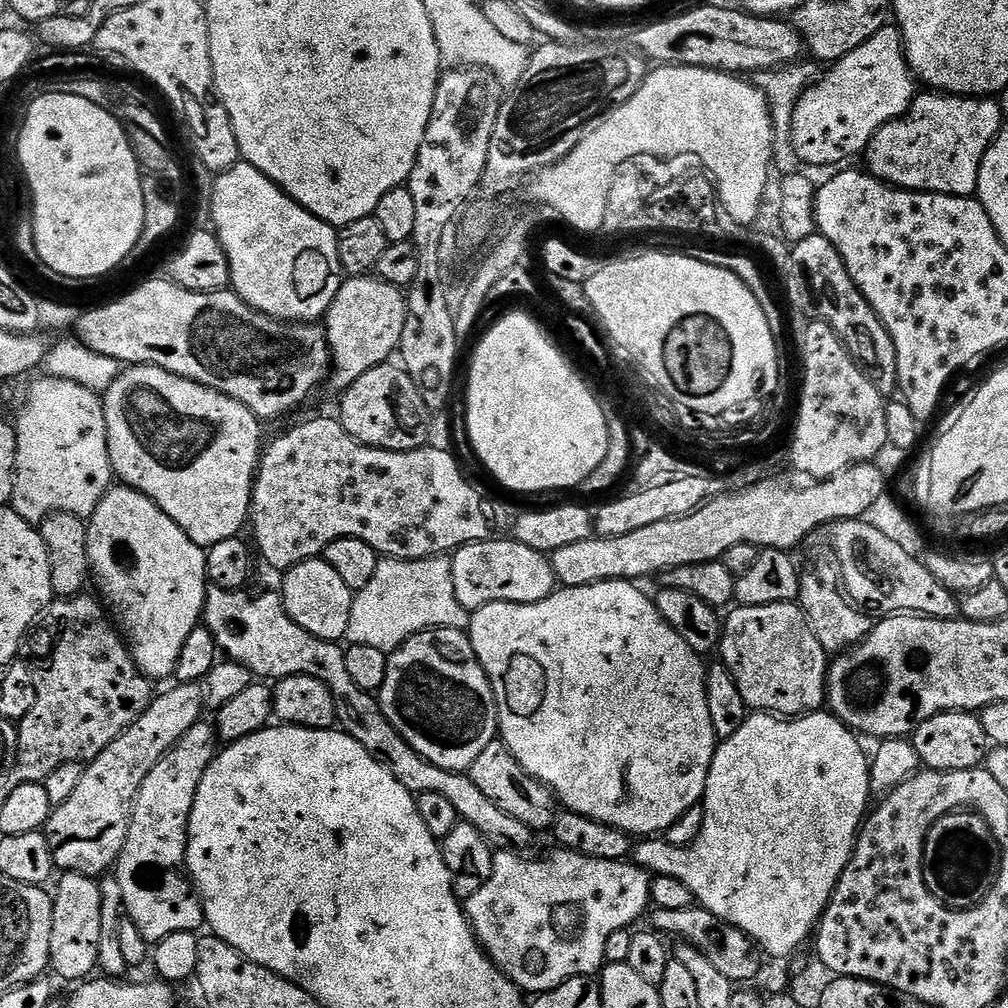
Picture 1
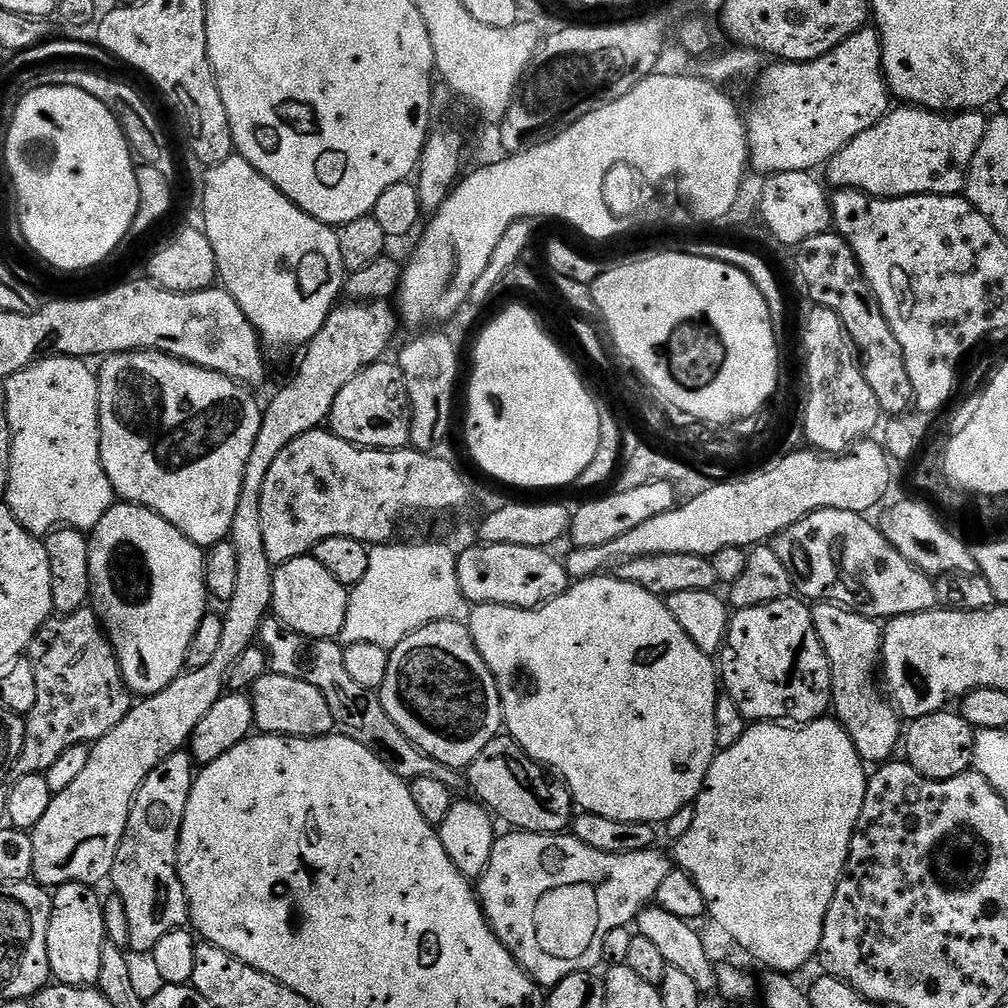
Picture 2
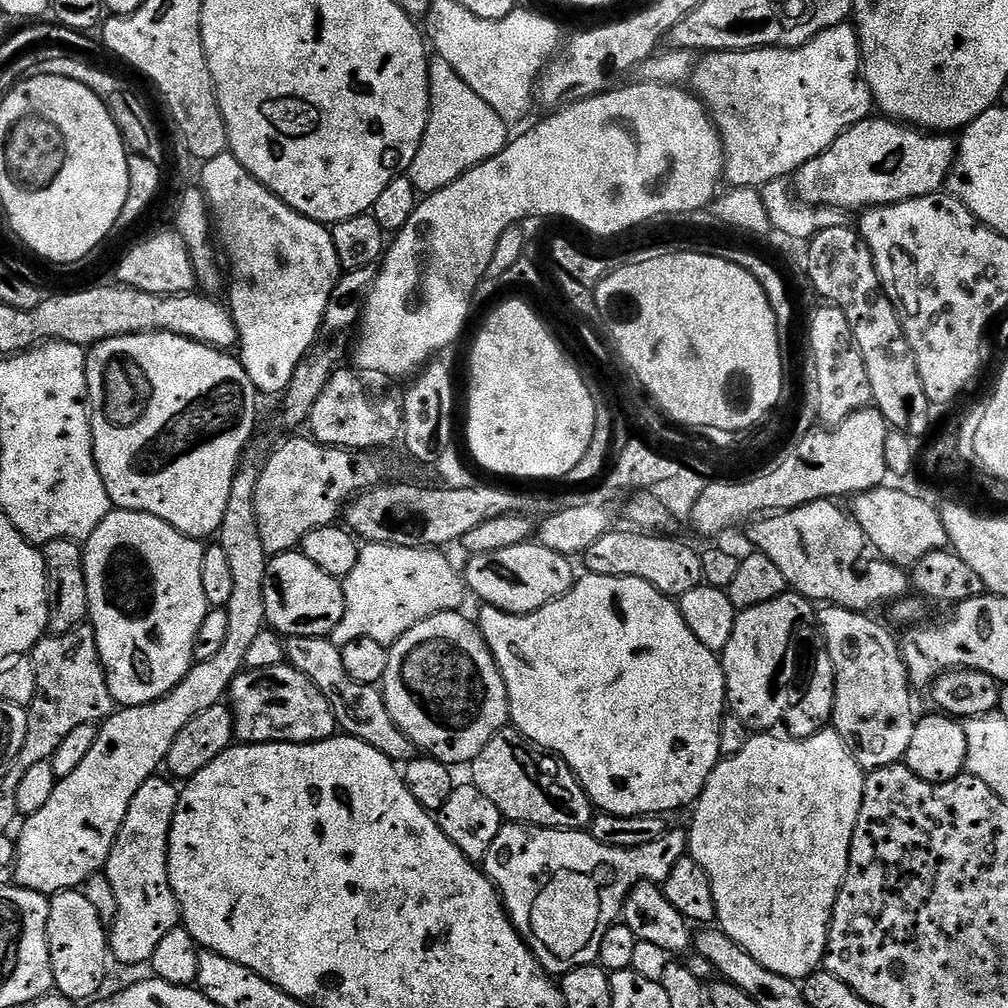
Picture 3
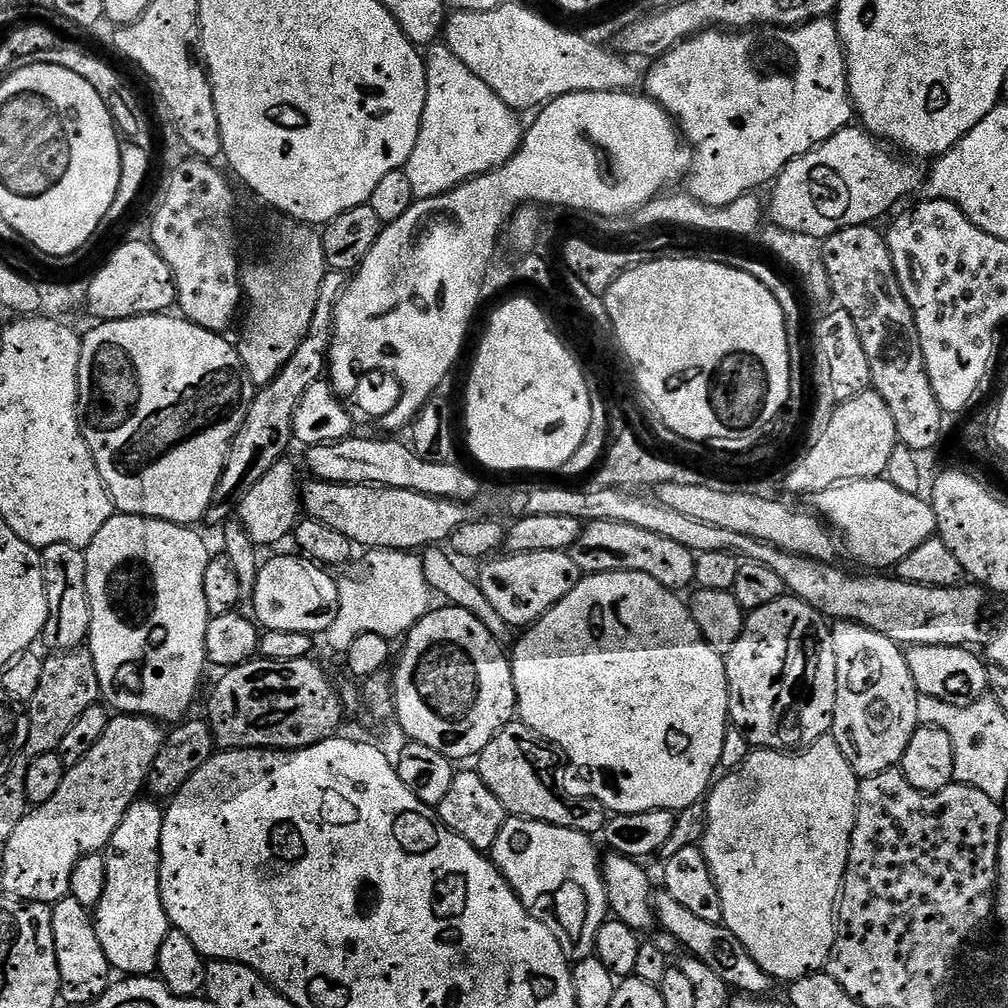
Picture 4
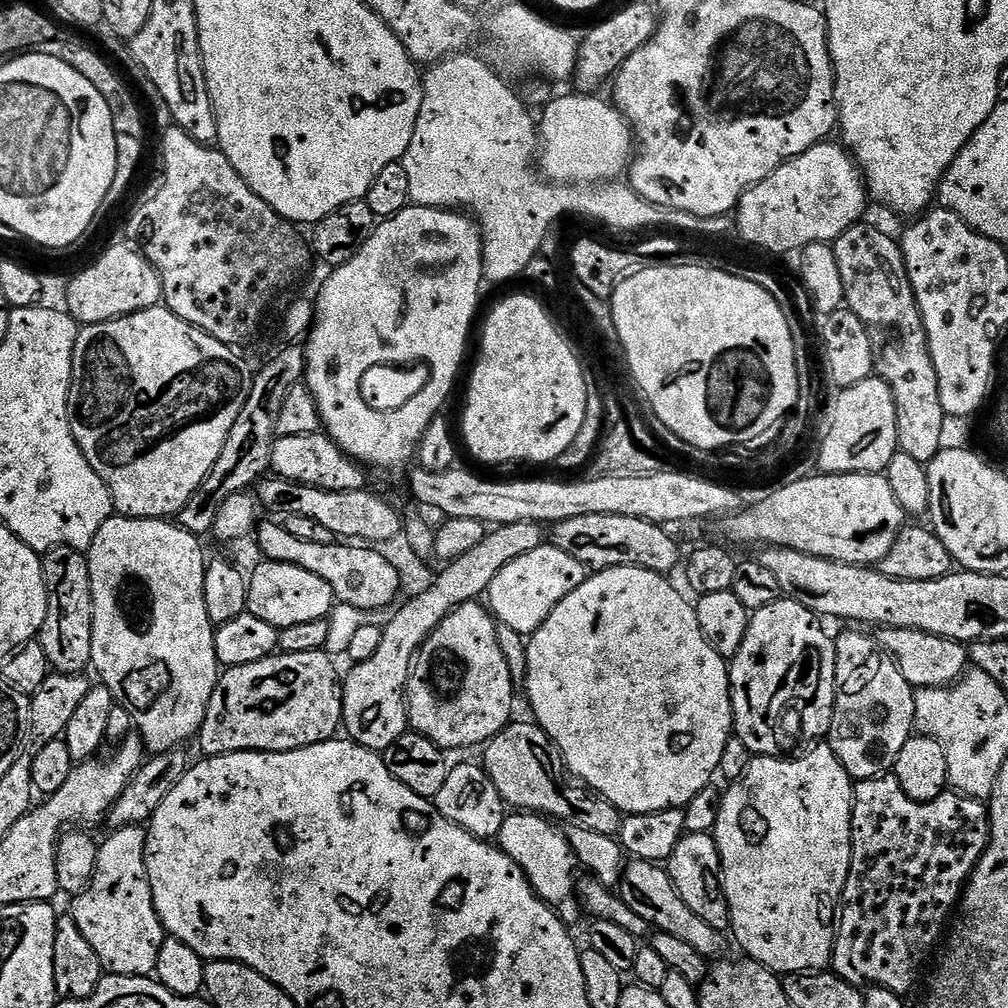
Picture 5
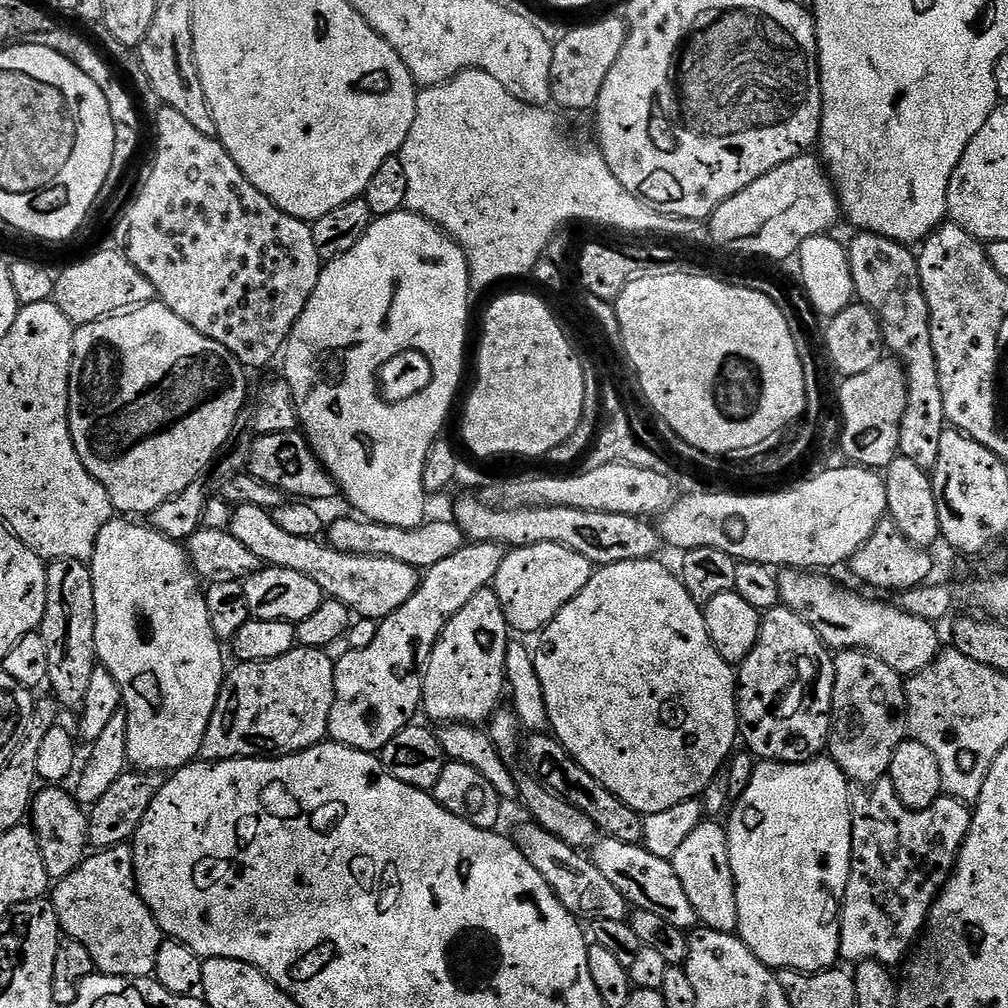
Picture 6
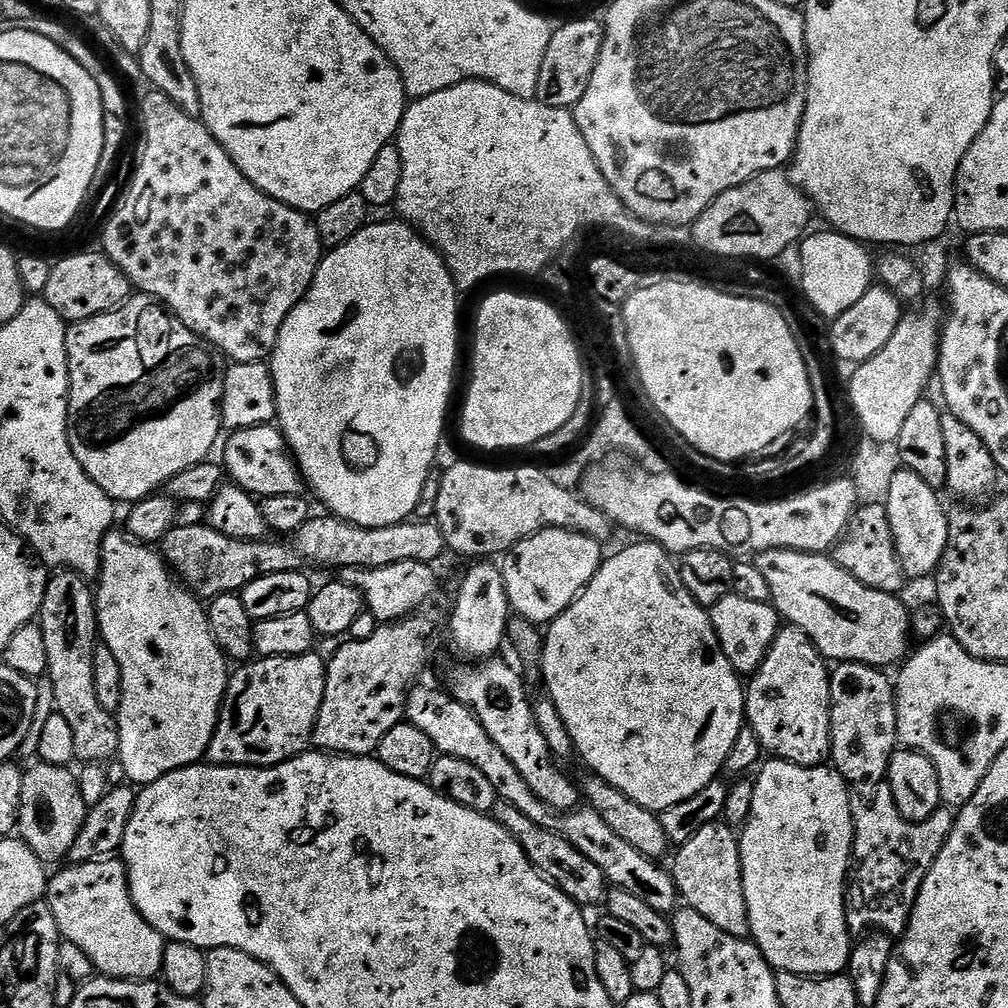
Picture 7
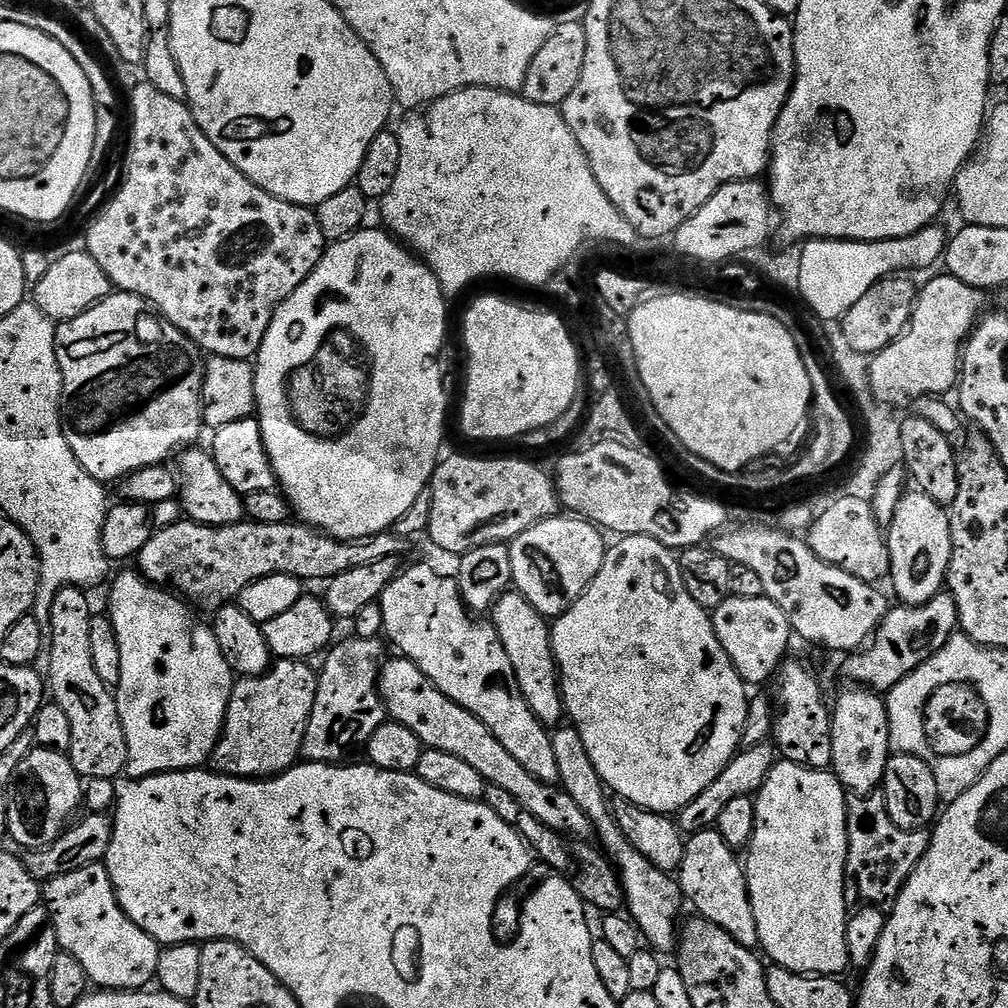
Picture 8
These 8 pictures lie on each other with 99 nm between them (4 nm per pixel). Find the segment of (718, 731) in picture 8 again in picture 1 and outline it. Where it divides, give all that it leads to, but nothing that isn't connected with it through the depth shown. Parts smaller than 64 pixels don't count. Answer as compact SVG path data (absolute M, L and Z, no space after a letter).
M603 580L597 584L587 584L586 586L578 586L577 588L561 587L559 590L552 592L542 602L534 602L533 604L511 604L510 602L494 602L487 604L481 608L475 609L471 613L468 626L466 629L468 637L472 639L474 646L474 654L478 658L478 662L482 666L482 670L486 670L486 674L490 678L490 686L494 690L494 698L496 699L496 718L498 721L498 732L502 737L504 745L508 747L512 757L520 763L535 780L540 780L547 784L553 792L556 793L556 799L569 812L577 812L583 816L588 816L592 820L597 820L603 824L614 826L618 830L627 832L633 838L652 838L660 832L667 833L670 826L674 826L674 822L678 822L678 818L682 818L682 814L686 814L686 810L697 807L704 799L704 791L706 790L706 778L710 774L710 766L712 759L718 747L718 741L714 734L714 725L710 722L710 706L706 703L706 664L703 664L701 653L695 652L690 646L686 646L686 642L682 642L682 638L678 638L674 626L670 626L666 622L666 618L662 618L662 614L658 614L655 599L651 595L640 589L631 580Z

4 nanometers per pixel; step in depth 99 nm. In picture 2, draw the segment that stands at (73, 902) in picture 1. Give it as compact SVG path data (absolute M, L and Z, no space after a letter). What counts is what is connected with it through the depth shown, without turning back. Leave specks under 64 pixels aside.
M64 884L51 893L52 913L46 934L46 954L52 971L51 979L55 983L75 988L91 988L99 985L102 974L102 950L108 935L104 921L104 900L96 891L97 889L91 884Z

